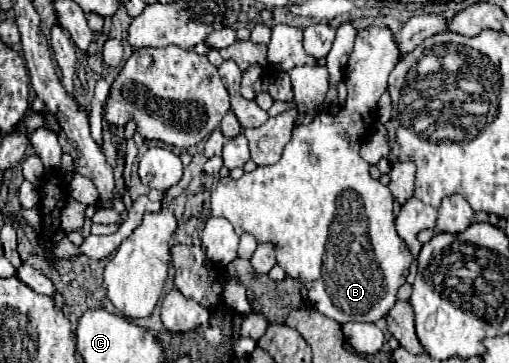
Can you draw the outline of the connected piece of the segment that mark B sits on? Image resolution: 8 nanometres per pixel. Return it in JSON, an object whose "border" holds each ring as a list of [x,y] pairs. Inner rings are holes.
{"border":[[[368,27],[358,31],[356,45],[346,65],[344,83],[348,99],[342,111],[332,117],[320,111],[310,125],[294,127],[290,143],[284,147],[284,155],[278,163],[258,167],[250,175],[244,173],[240,179],[220,179],[212,193],[212,215],[226,217],[236,235],[244,231],[254,235],[258,243],[274,243],[278,265],[286,275],[300,279],[308,287],[308,299],[326,317],[338,323],[352,319],[380,319],[396,303],[398,289],[406,283],[410,263],[414,261],[408,245],[398,237],[394,225],[390,189],[368,173],[368,163],[358,155],[360,143],[370,133],[370,125],[376,119],[376,103],[386,91],[386,81],[394,65],[398,63],[398,47],[394,45],[394,33],[386,27]]]}

